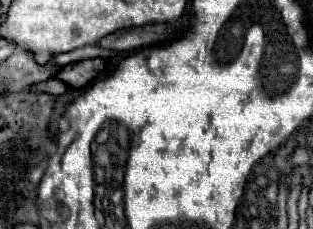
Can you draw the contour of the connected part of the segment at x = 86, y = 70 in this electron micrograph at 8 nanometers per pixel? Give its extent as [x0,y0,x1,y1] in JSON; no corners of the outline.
[56,57,104,87]

